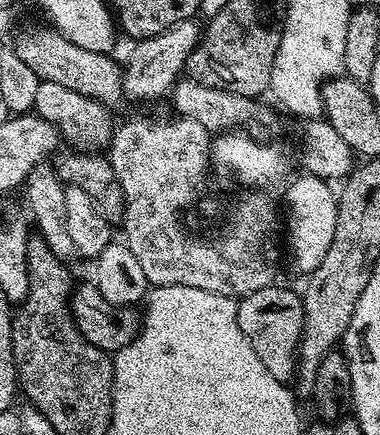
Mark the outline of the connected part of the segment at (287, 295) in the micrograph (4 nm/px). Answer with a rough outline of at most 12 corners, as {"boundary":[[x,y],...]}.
{"boundary":[[282,284],[238,299],[237,324],[284,384],[297,374],[303,299]]}

